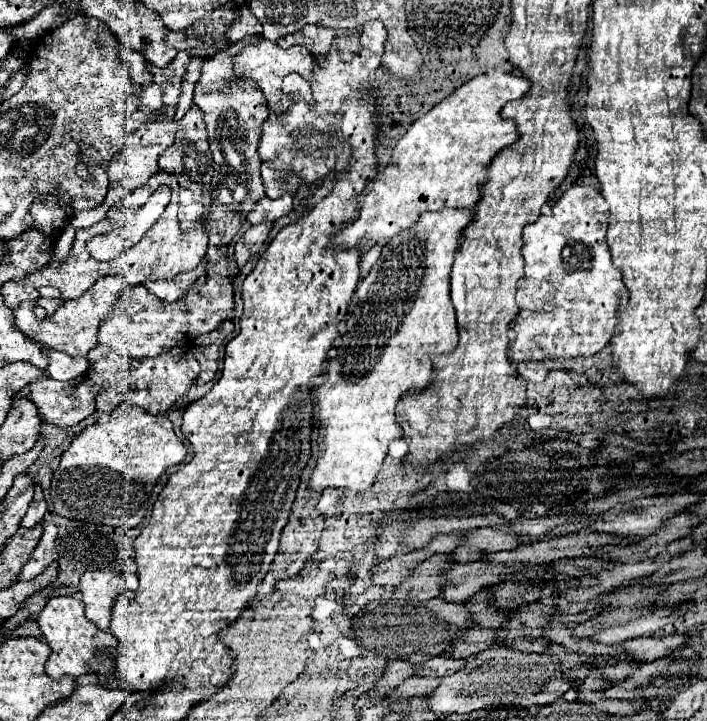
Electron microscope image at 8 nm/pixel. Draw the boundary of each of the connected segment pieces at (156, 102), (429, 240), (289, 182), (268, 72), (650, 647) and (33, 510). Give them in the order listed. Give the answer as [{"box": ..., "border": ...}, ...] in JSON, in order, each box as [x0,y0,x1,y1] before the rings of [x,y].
[{"box":[137,84,163,108],"border":[[[147,84],[147,86],[141,86],[139,92],[137,92],[137,104],[139,106],[147,106],[147,108],[161,108],[163,102],[161,102],[161,90],[157,84]]]},{"box":[309,210,473,494],"border":[[[439,210],[439,212],[427,212],[419,218],[419,226],[405,230],[403,234],[397,234],[391,244],[387,244],[377,260],[377,264],[371,268],[371,272],[367,274],[367,278],[363,278],[355,290],[355,296],[363,296],[359,298],[355,304],[351,304],[351,312],[347,314],[345,320],[345,334],[341,334],[335,340],[333,352],[335,356],[329,358],[329,366],[327,366],[327,380],[315,390],[317,392],[317,406],[315,406],[315,428],[319,432],[319,456],[317,456],[317,464],[311,472],[309,478],[309,490],[313,490],[313,494],[321,494],[327,488],[337,488],[337,490],[353,490],[353,492],[363,492],[367,488],[373,486],[375,476],[383,464],[383,458],[387,456],[387,444],[393,438],[399,438],[399,422],[395,418],[395,404],[397,400],[409,392],[409,390],[421,390],[425,388],[431,378],[431,360],[429,354],[443,354],[443,352],[451,352],[455,348],[457,342],[457,320],[455,320],[455,308],[451,304],[449,298],[449,274],[451,274],[451,266],[453,266],[453,252],[459,246],[459,232],[473,220],[473,210]]]},{"box":[260,162,301,198],"border":[[[263,162],[260,171],[265,187],[265,196],[269,196],[269,198],[279,198],[281,194],[295,192],[301,186],[299,176],[292,170],[271,170]]]},{"box":[235,38,313,114],"border":[[[261,38],[261,42],[257,42],[255,46],[247,46],[243,52],[239,52],[239,54],[235,56],[235,64],[237,64],[237,74],[249,76],[249,78],[253,78],[253,80],[259,84],[259,88],[261,88],[263,94],[265,94],[267,106],[269,106],[273,112],[277,112],[277,114],[287,112],[287,108],[289,108],[289,98],[287,98],[285,92],[281,92],[281,82],[283,82],[283,78],[285,78],[289,72],[298,73],[309,82],[313,80],[313,58],[311,58],[311,54],[309,54],[307,48],[303,48],[303,46],[291,46],[291,48],[283,50],[283,48],[279,48],[275,42],[269,42],[269,40],[265,40],[265,38]]]},{"box":[623,634,685,662],"border":[[[669,634],[663,636],[661,640],[653,640],[649,636],[643,638],[633,638],[623,642],[623,648],[637,660],[637,662],[653,662],[665,654],[671,654],[675,648],[683,644],[685,634]]]},{"box":[21,484,47,528],"border":[[[35,484],[35,496],[33,496],[33,500],[31,500],[31,504],[29,504],[27,514],[25,514],[23,520],[21,520],[21,526],[23,526],[23,528],[33,528],[37,522],[43,520],[45,510],[47,510],[47,504],[45,504],[45,500],[43,500],[41,486]]]}]

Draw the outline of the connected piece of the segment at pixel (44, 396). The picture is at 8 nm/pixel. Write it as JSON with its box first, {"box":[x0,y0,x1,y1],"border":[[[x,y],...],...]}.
{"box":[17,376,101,426],"border":[[[45,376],[45,378],[33,382],[31,386],[23,386],[23,390],[19,390],[17,396],[35,402],[35,406],[39,408],[39,414],[47,422],[53,422],[57,426],[73,426],[73,424],[79,424],[83,418],[87,418],[95,410],[95,396],[99,392],[101,392],[101,388],[95,384],[89,384],[89,378],[85,378],[85,376],[79,376],[69,382],[57,382],[49,376]]]}

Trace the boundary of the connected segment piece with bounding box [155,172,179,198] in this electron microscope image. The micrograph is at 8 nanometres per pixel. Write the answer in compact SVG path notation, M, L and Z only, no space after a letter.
M157 172L157 176L155 176L155 182L157 184L167 184L161 186L169 186L171 190L173 190L173 198L177 198L177 192L179 192L179 184L177 184L177 178L173 176L173 174L169 174L169 172Z

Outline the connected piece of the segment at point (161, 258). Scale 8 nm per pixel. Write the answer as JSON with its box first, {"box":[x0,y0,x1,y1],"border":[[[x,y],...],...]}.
{"box":[115,204,207,286],"border":[[[169,204],[159,222],[147,234],[143,234],[133,248],[127,249],[119,252],[115,262],[119,262],[119,276],[123,276],[129,286],[135,286],[143,284],[145,280],[173,278],[185,270],[193,270],[207,252],[207,234],[199,222],[195,222],[195,226],[189,230],[181,230],[177,208]]]}

